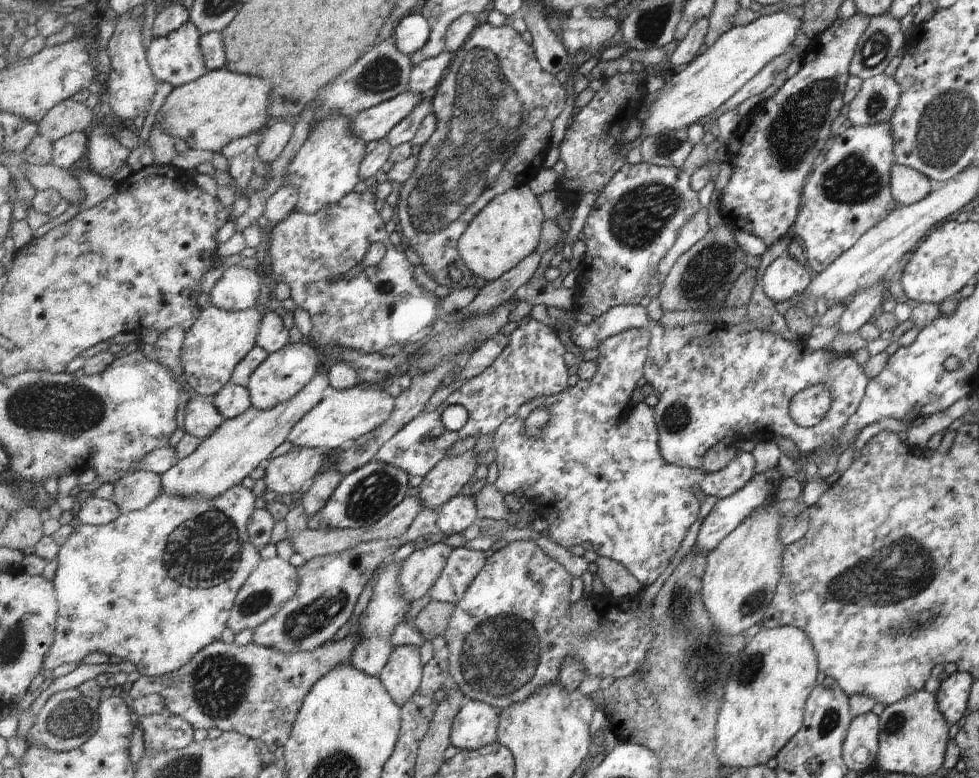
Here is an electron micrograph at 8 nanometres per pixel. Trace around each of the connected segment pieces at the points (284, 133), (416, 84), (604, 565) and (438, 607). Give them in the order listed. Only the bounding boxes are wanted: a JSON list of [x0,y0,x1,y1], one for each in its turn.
[[259,119,295,164],[409,51,455,95],[596,557,644,597],[412,600,457,642]]

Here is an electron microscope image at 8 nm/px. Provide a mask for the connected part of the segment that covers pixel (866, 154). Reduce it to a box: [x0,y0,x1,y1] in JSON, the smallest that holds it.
[789,122,896,274]

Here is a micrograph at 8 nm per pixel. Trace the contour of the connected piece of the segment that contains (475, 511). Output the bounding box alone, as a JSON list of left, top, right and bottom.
[437,496,479,535]

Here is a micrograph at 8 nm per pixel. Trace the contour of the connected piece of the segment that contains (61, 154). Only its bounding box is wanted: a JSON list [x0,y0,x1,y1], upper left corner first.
[53,133,89,169]

